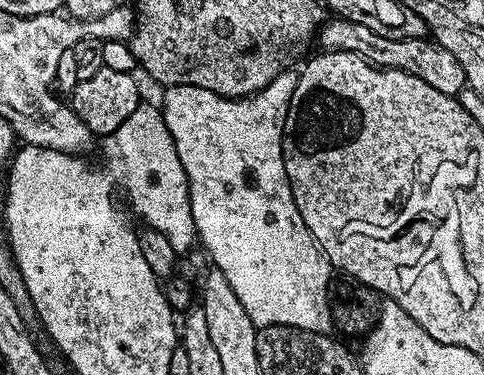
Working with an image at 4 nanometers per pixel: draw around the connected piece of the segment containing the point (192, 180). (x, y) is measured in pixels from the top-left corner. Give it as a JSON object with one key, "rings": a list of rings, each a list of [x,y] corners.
{"rings":[[[282,71],[278,74],[278,78],[274,78],[274,82],[267,84],[262,91],[243,98],[225,98],[193,84],[168,86],[163,89],[164,104],[162,103],[162,111],[166,126],[174,138],[178,158],[186,170],[188,193],[192,203],[192,217],[196,222],[196,234],[199,243],[201,245],[204,243],[204,248],[208,251],[209,258],[212,259],[211,263],[218,270],[222,270],[222,274],[226,274],[226,282],[230,282],[230,286],[234,286],[234,294],[238,294],[238,302],[242,302],[242,306],[246,306],[246,314],[250,314],[250,318],[256,323],[257,329],[265,328],[271,324],[281,324],[291,328],[305,328],[311,332],[328,334],[334,328],[330,303],[330,289],[334,284],[334,279],[332,280],[334,269],[328,263],[328,258],[324,255],[324,249],[316,243],[316,240],[310,234],[306,222],[302,222],[302,214],[294,202],[294,194],[284,165],[284,123],[288,120],[290,102],[294,98],[294,90],[298,86],[299,77],[299,71]]]}

